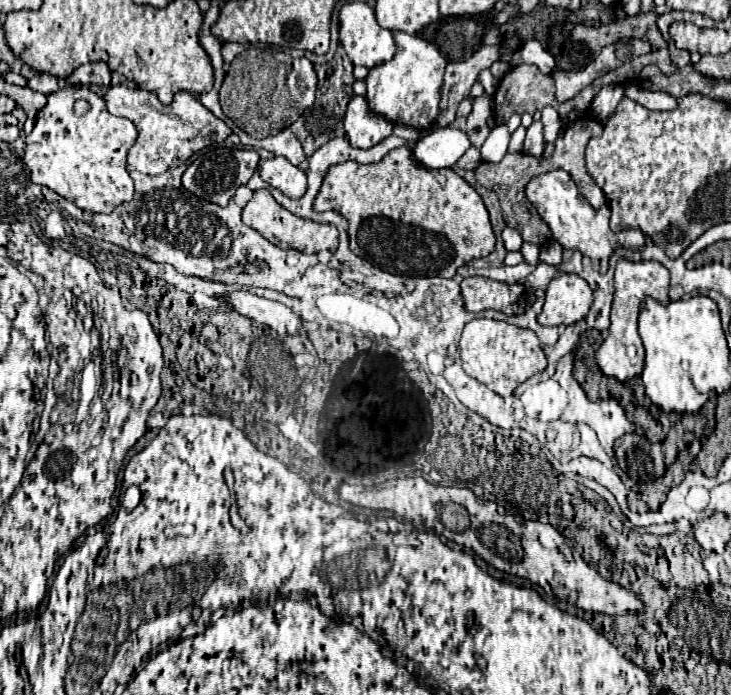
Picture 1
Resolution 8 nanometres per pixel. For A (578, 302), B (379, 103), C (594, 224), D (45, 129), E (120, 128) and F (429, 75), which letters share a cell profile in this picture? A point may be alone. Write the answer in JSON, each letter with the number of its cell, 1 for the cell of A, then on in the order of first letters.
{"A":1,"B":2,"C":3,"D":4,"E":4,"F":2}

